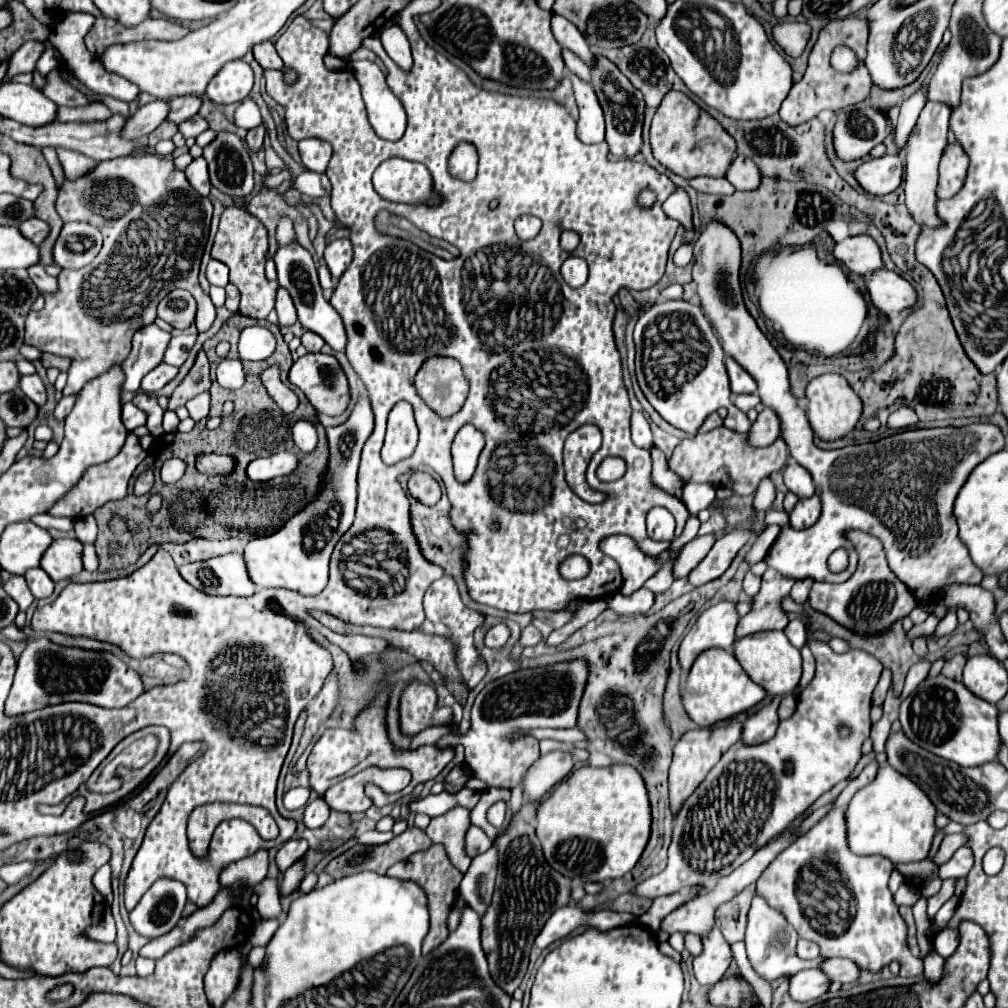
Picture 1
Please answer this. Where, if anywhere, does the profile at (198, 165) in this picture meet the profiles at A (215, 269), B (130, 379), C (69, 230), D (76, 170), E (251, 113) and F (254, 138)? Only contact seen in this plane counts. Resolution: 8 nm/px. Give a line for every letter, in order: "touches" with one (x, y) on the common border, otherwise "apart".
A: apart
B: apart
C: apart
D: apart
E: apart
F: apart

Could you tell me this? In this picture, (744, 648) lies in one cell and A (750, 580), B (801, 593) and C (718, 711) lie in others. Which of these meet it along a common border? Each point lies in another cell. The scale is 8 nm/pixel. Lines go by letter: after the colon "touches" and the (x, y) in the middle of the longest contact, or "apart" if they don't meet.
A: apart
B: apart
C: touches (747, 672)

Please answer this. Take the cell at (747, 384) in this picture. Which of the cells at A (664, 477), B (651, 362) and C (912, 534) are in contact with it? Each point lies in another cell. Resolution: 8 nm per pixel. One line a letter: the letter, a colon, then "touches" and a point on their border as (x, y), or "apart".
A: apart
B: touches (728, 377)
C: touches (744, 368)

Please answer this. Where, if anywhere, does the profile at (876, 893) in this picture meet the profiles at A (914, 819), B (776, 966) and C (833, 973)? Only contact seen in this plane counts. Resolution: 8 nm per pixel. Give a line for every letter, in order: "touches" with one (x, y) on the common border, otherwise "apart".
A: touches (861, 854)
B: touches (779, 912)
C: touches (846, 958)

